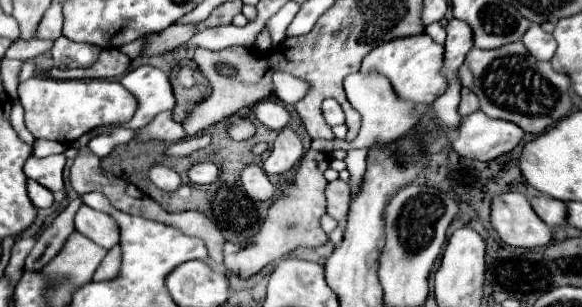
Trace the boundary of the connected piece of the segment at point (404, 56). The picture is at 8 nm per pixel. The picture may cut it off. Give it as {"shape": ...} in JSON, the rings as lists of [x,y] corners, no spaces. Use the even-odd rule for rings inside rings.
{"shape":[[[427,33],[409,37],[409,39],[395,39],[389,43],[383,43],[381,47],[375,47],[361,63],[361,71],[367,73],[379,73],[391,81],[391,87],[395,95],[403,101],[409,101],[413,105],[419,103],[431,103],[441,91],[445,91],[445,79],[441,79],[441,55],[443,45],[433,43],[433,39]]]}

